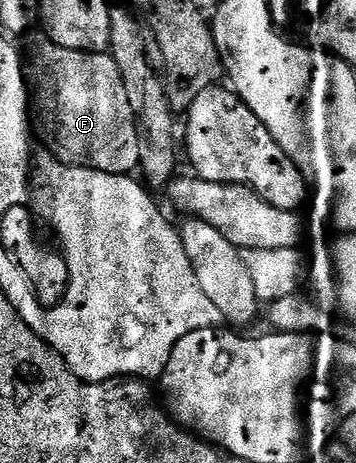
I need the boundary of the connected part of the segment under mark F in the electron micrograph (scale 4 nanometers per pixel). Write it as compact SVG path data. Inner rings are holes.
M43 34L37 36L29 35L28 56L23 61L24 78L28 85L28 94L30 97L30 112L34 117L34 128L37 133L44 135L44 144L49 153L55 156L62 164L71 164L73 168L93 168L106 174L118 174L127 176L135 173L140 167L138 158L138 130L134 122L134 110L130 110L130 98L126 98L126 86L122 86L122 74L118 70L118 62L108 52L79 52L78 50L66 50L58 46L52 39Z

